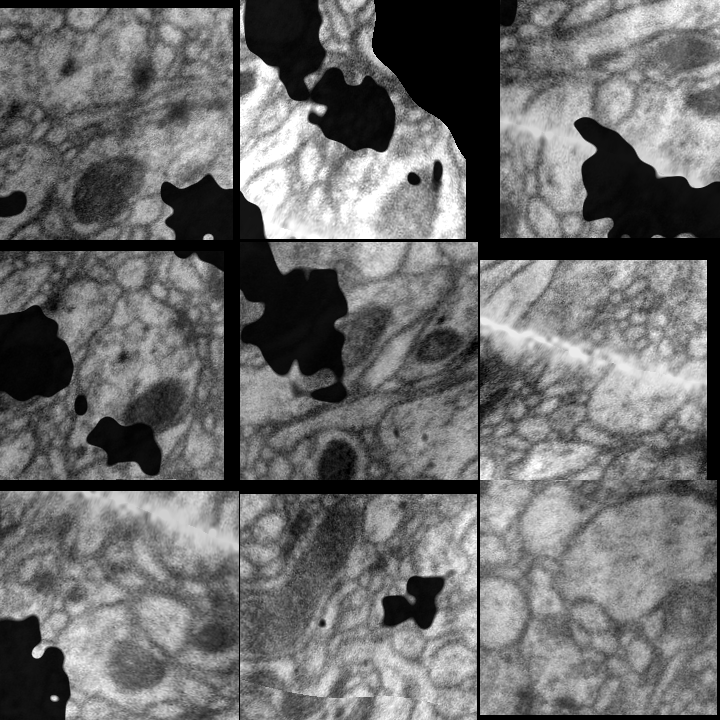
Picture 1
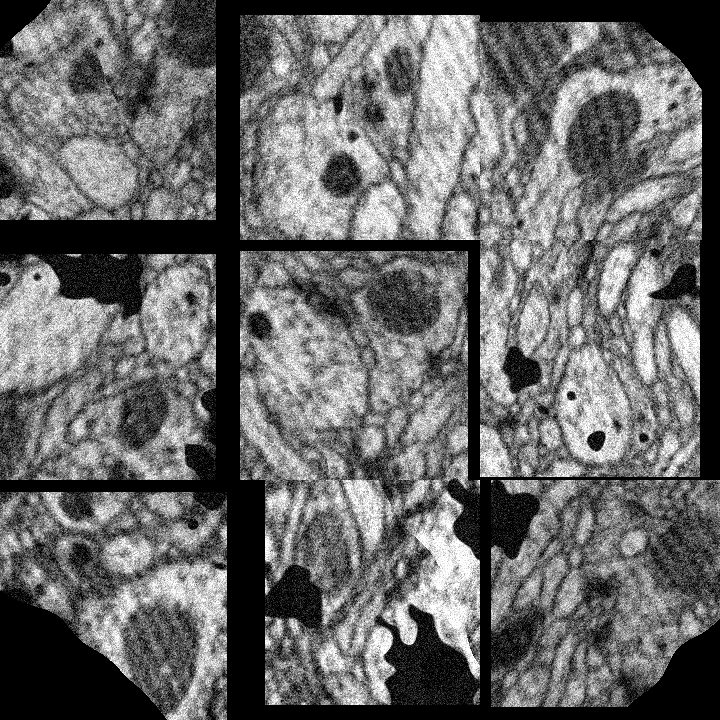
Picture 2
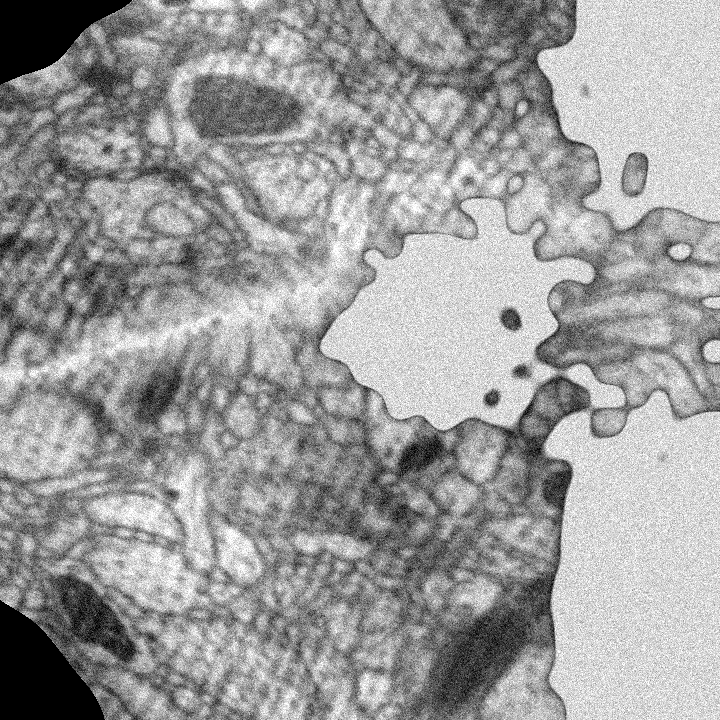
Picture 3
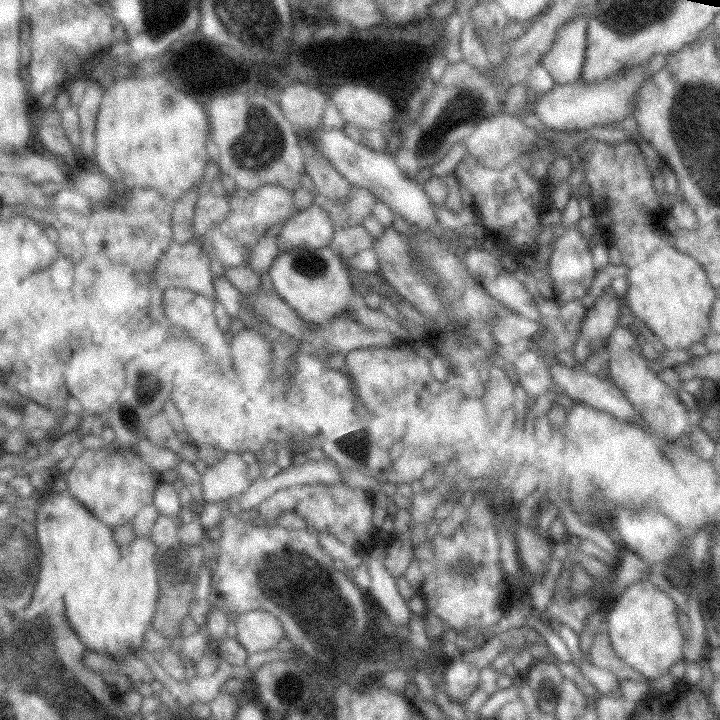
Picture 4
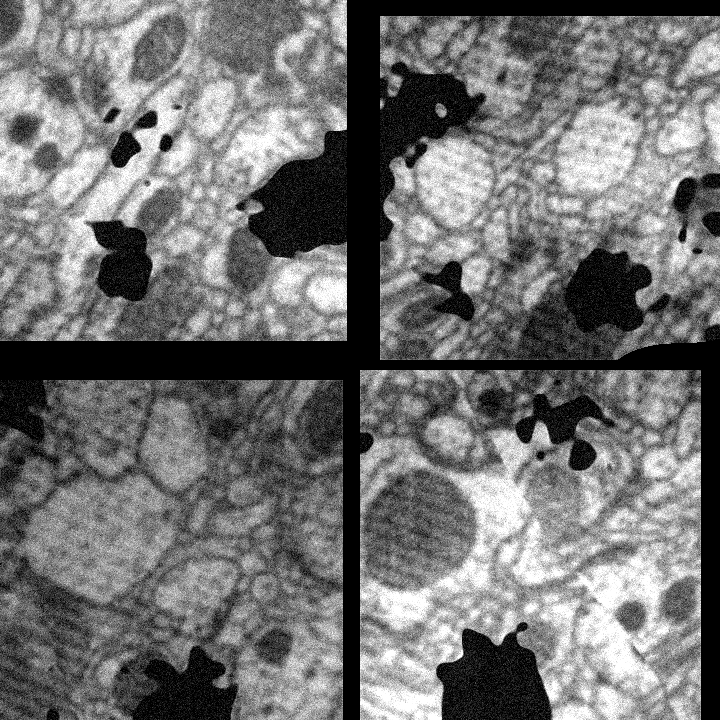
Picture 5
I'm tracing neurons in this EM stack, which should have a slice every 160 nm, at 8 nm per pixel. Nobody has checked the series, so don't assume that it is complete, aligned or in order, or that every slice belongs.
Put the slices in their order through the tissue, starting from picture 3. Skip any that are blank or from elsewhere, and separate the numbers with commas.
3, 4, 1, 2, 5

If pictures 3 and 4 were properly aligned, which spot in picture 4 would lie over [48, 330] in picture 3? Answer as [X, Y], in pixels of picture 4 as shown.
[591, 559]

